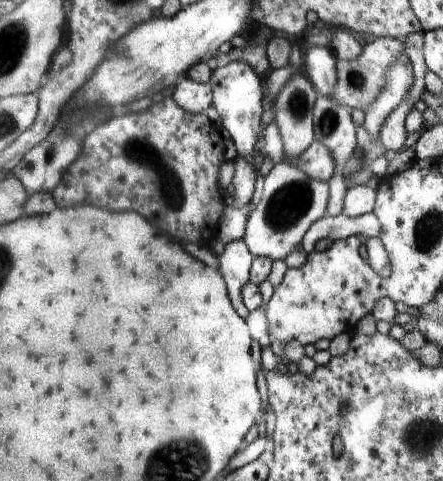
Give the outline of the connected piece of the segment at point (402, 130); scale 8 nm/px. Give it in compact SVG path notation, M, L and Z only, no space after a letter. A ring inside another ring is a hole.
M407 96L391 114L389 118L385 120L383 128L381 128L381 138L387 146L387 150L401 150L405 148L405 140L409 136L407 132L407 118L409 114L415 110L415 100L411 96Z

